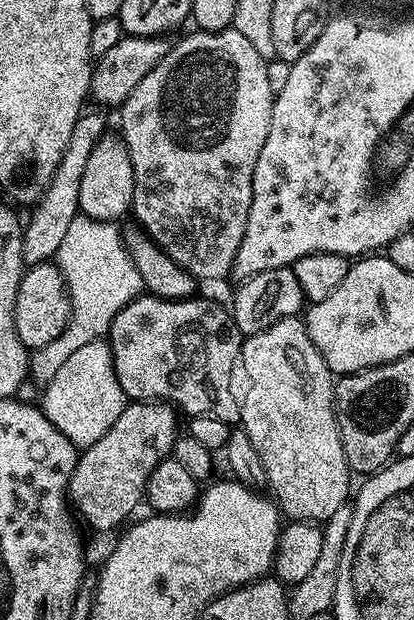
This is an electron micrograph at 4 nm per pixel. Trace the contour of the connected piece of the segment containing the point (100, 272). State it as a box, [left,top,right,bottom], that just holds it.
[28,215,144,387]

